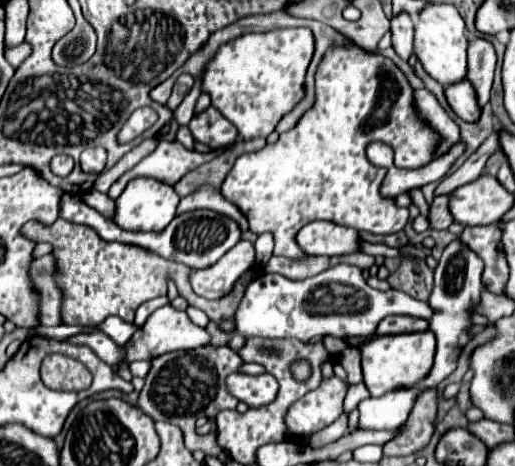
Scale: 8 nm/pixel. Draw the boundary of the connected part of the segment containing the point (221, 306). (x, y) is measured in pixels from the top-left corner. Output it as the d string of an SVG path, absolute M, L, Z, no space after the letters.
M57 219L53 225L43 225L39 221L29 221L23 225L23 235L27 235L33 241L47 241L53 245L57 265L59 265L59 287L67 291L67 303L63 303L63 323L65 325L83 325L83 327L93 327L105 321L109 315L117 315L123 321L133 321L135 311L141 303L167 295L167 279L171 279L179 295L189 301L189 305L203 309L211 321L219 323L223 319L231 319L239 307L239 301L243 299L243 293L247 285L259 275L259 271L247 269L237 281L235 287L221 299L209 301L199 297L191 289L191 267L185 267L183 263L175 263L169 259L163 259L155 255L149 249L143 249L139 245L129 245L129 243L109 243L105 239L99 239L97 231L71 223L65 219Z

